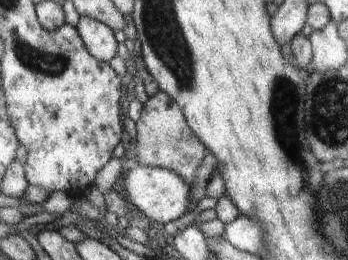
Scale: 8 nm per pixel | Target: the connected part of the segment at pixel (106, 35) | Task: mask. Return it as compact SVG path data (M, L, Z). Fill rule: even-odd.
M80 16L78 28L84 45L100 61L110 61L116 57L116 39L112 28L96 18Z

